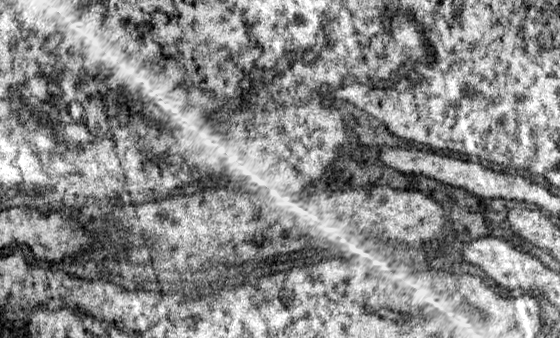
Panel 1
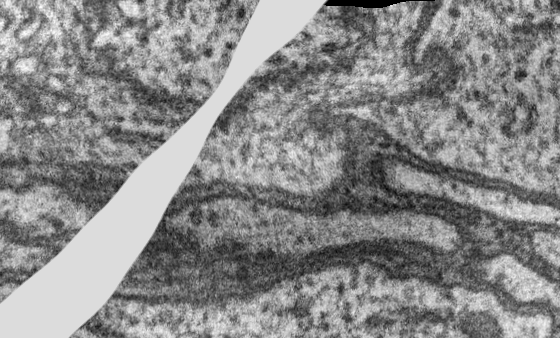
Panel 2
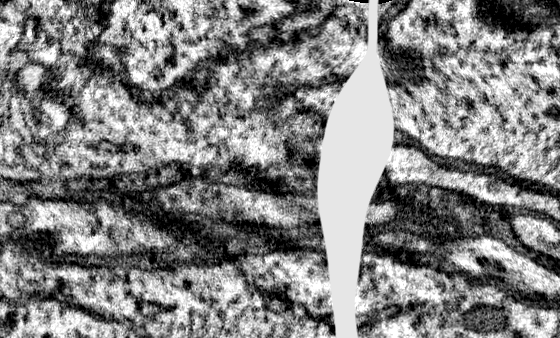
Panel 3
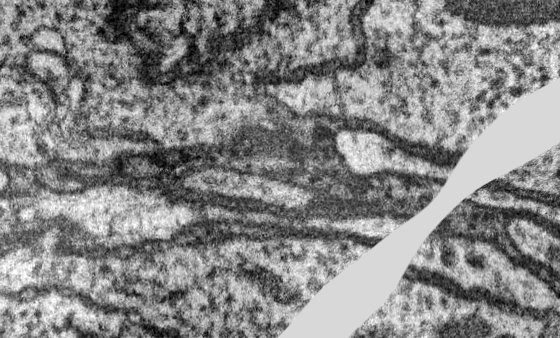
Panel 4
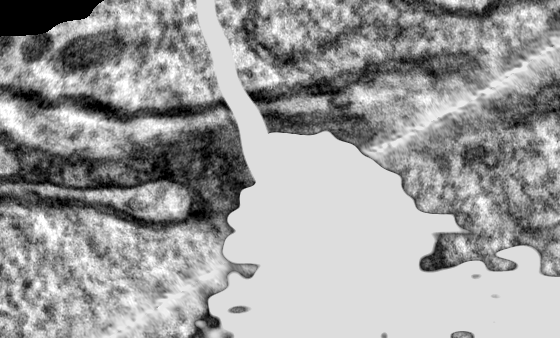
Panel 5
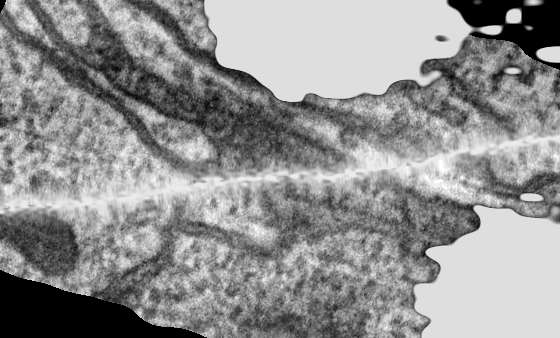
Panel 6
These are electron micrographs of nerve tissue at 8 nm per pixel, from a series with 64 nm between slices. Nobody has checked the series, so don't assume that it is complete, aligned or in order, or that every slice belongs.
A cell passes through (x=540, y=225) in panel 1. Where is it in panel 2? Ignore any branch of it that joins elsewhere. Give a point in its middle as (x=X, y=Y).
(x=554, y=248)

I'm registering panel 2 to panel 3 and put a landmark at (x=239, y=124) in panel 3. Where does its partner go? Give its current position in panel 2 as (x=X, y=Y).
(x=266, y=133)

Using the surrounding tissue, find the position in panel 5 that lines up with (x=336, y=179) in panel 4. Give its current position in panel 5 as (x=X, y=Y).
(x=184, y=171)

